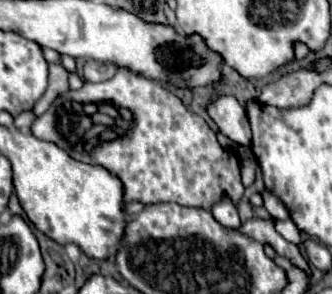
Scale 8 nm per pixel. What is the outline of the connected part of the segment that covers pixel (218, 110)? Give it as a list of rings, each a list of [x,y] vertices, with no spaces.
[[[221,96],[209,106],[209,116],[215,120],[219,130],[239,146],[251,144],[251,130],[245,108],[233,96]]]

